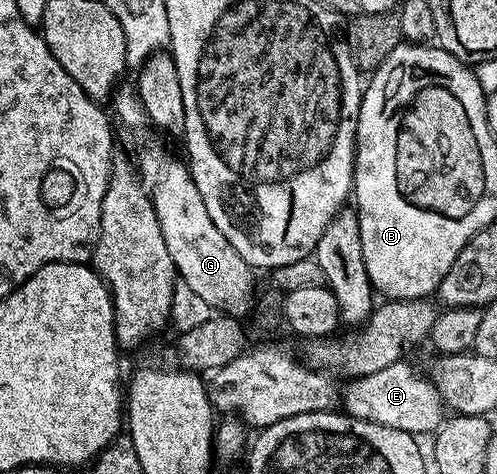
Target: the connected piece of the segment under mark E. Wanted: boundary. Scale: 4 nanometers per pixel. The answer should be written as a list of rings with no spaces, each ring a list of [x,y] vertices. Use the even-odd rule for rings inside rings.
[[[402,360],[383,368],[383,372],[371,372],[362,378],[352,379],[349,387],[343,390],[344,413],[351,418],[362,418],[365,422],[374,422],[414,436],[432,435],[443,421],[441,394],[428,377],[420,378],[407,363]]]

